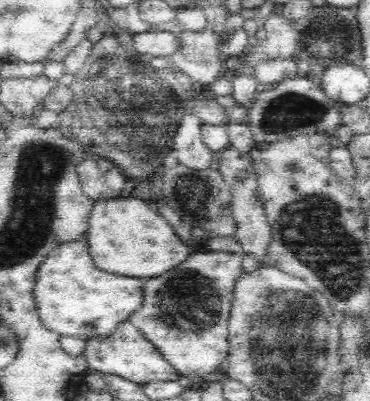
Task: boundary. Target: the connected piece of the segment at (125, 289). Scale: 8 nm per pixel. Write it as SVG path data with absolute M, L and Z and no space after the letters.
M74 240L51 250L39 264L35 272L32 294L40 320L48 330L59 336L94 339L108 336L118 323L127 320L130 312L138 308L138 304L142 304L142 282L128 276L114 276L98 270L88 254L88 244L83 240Z

